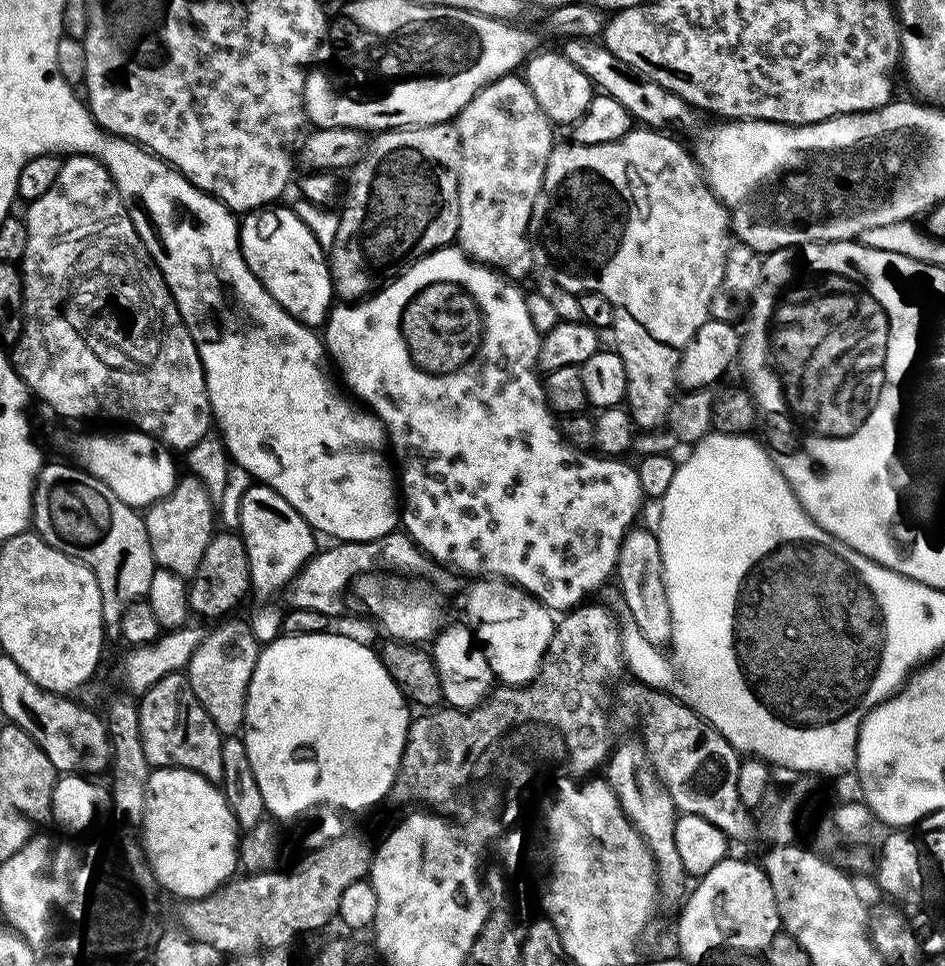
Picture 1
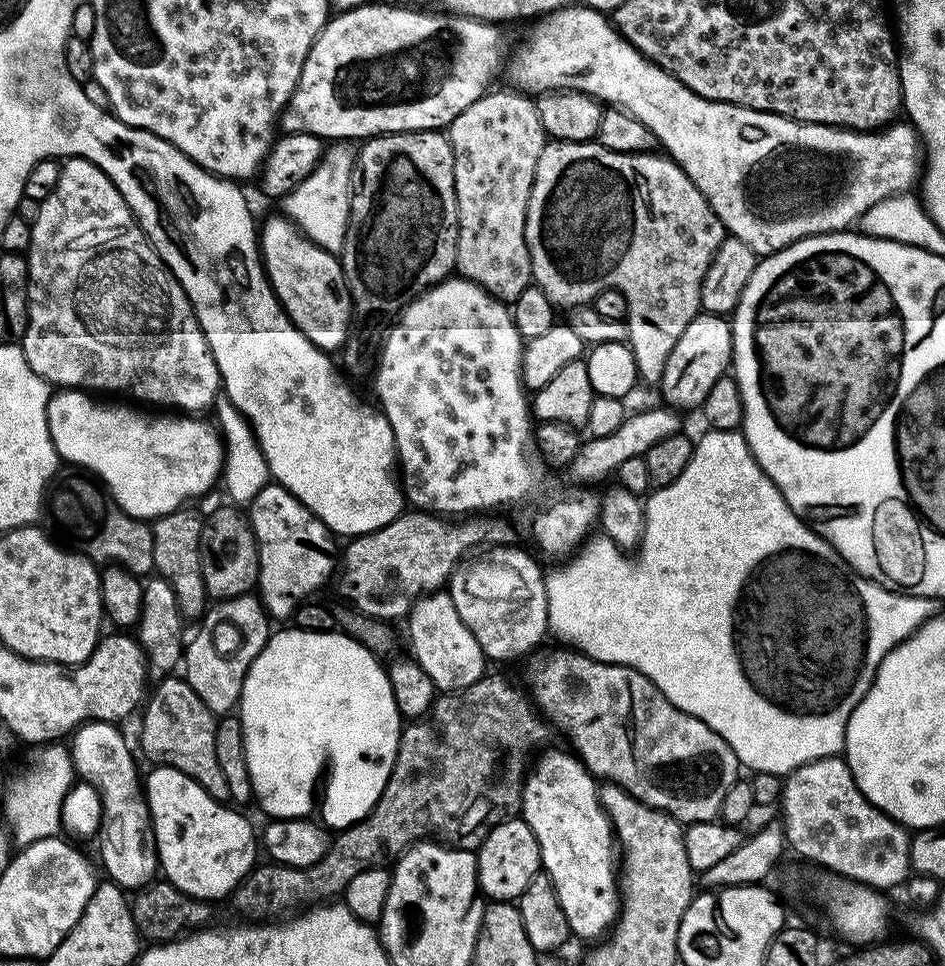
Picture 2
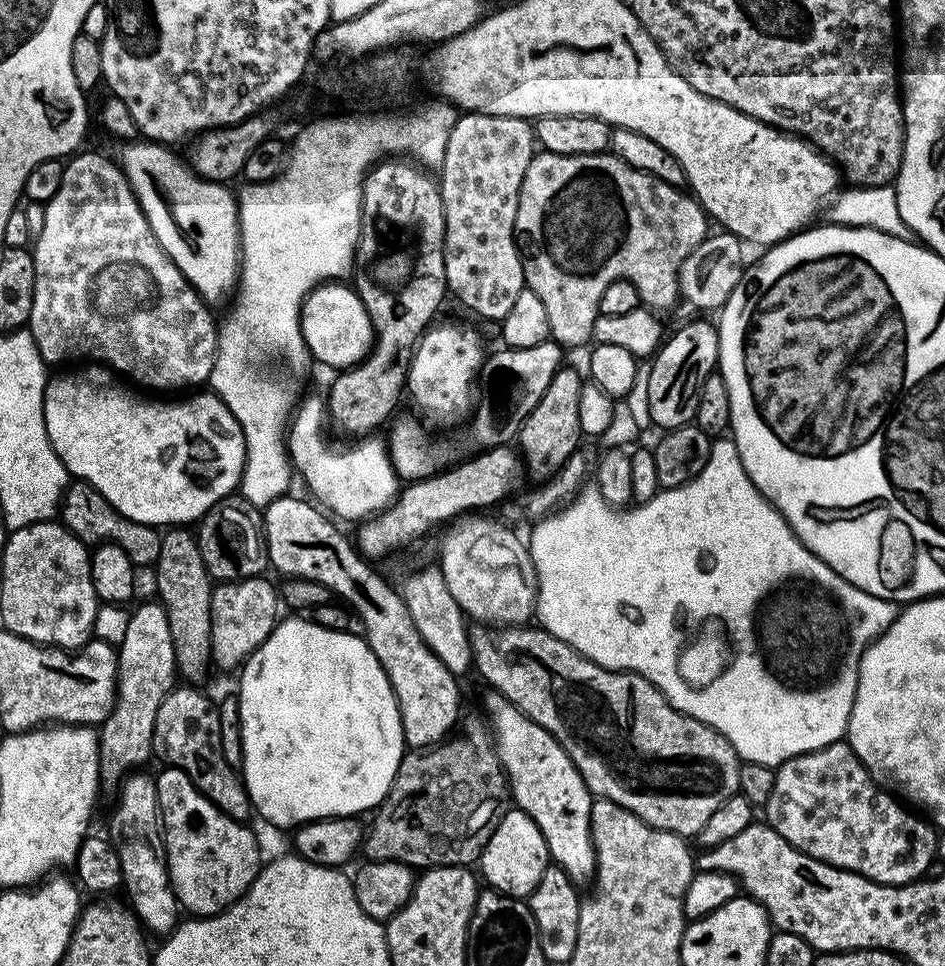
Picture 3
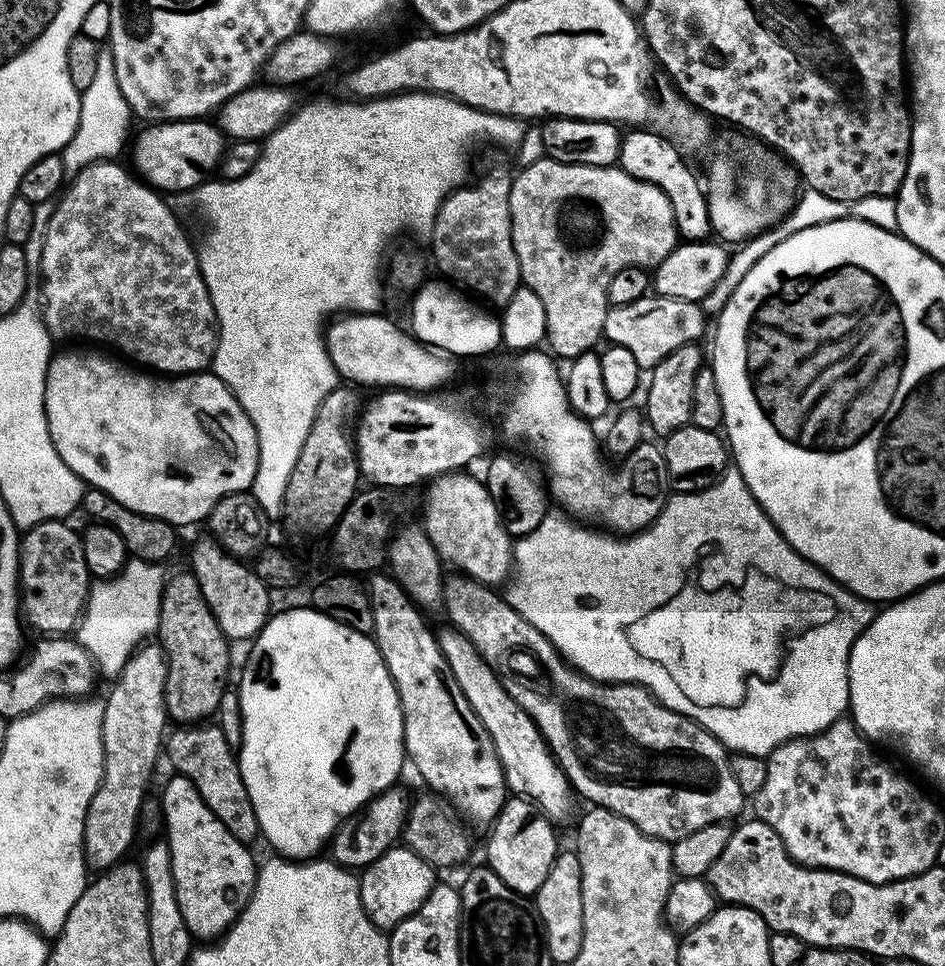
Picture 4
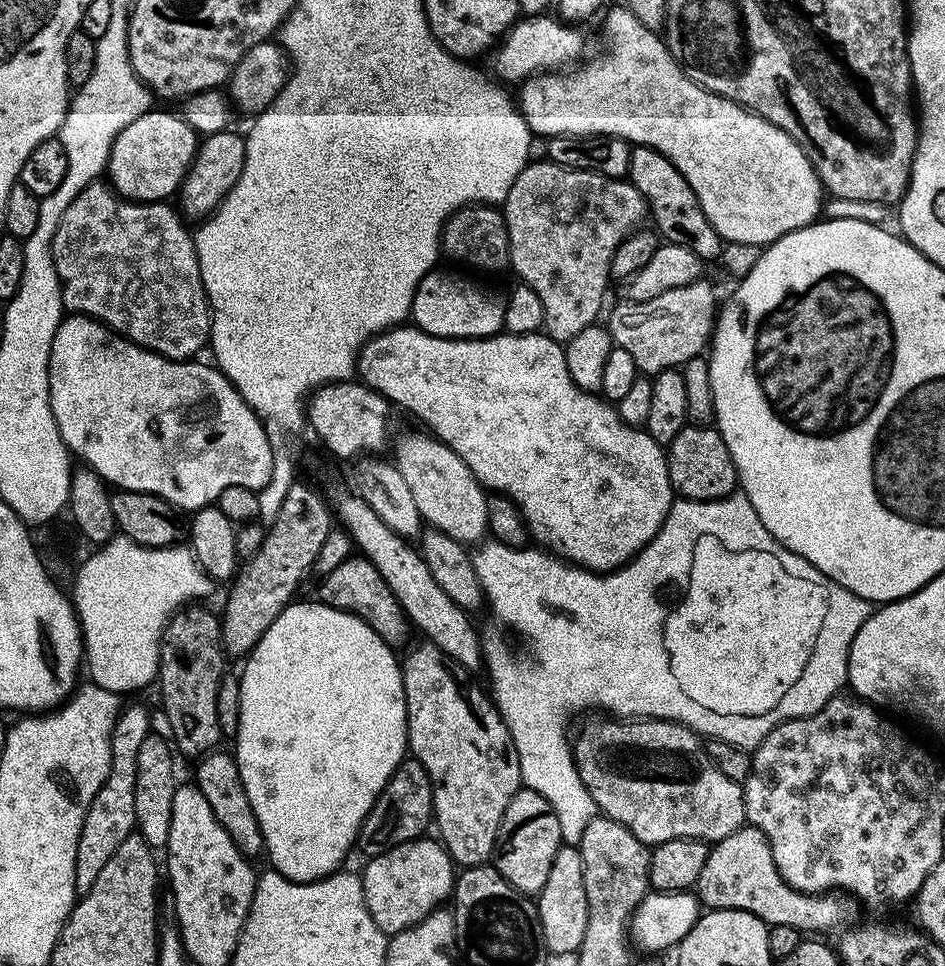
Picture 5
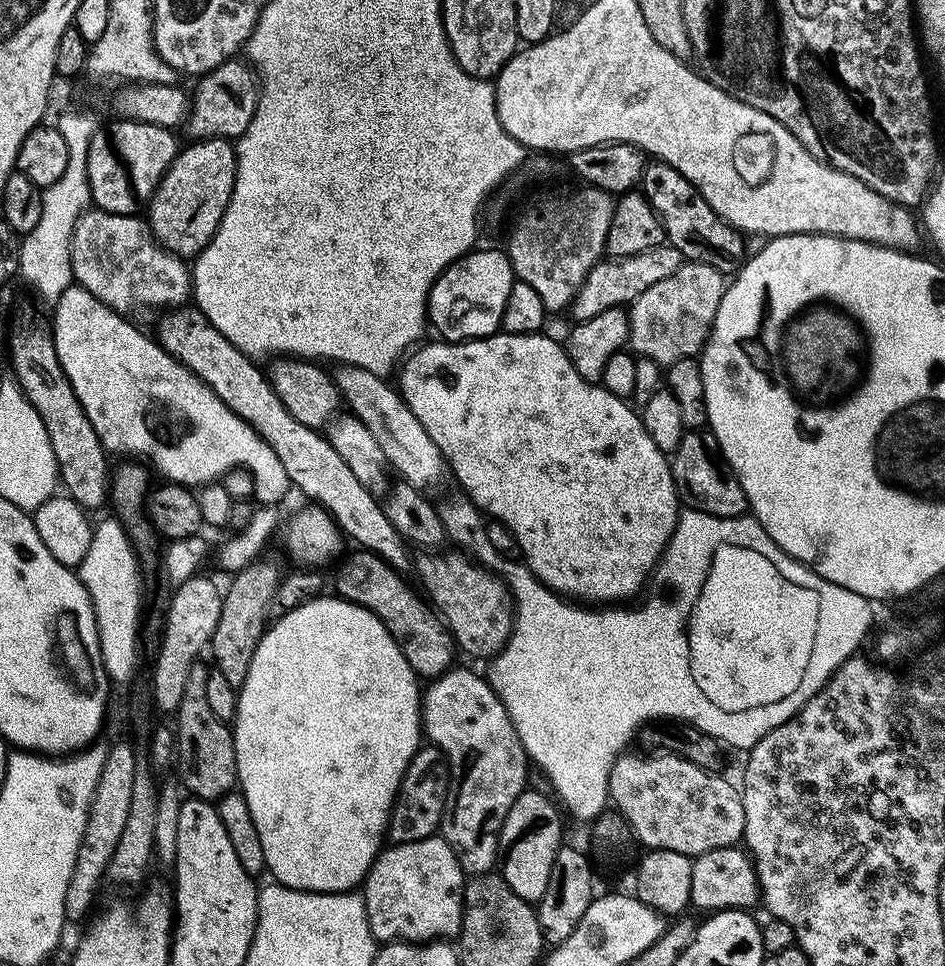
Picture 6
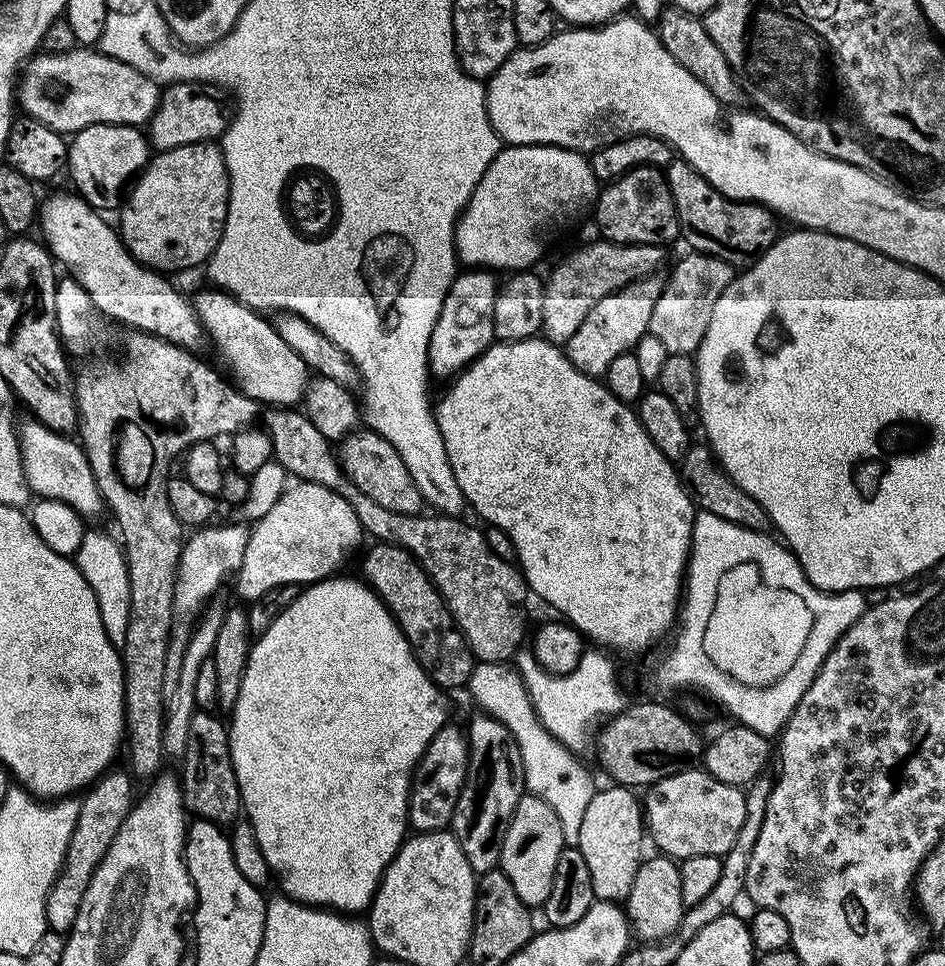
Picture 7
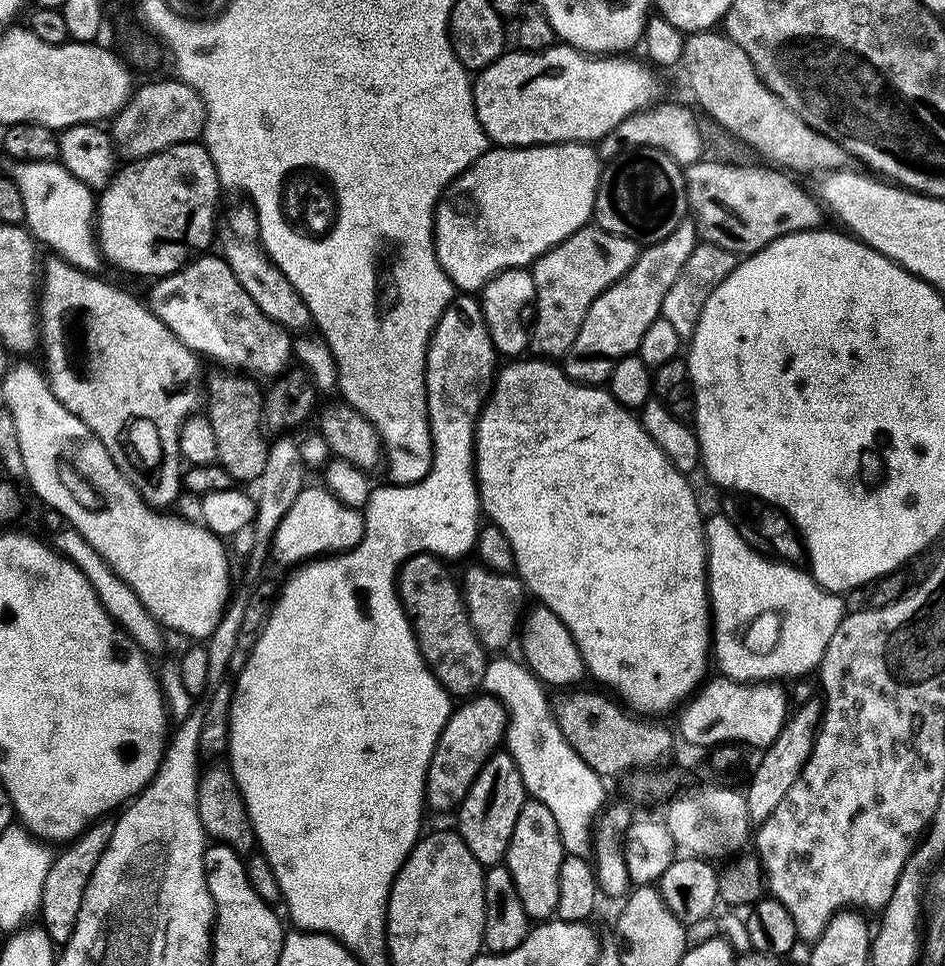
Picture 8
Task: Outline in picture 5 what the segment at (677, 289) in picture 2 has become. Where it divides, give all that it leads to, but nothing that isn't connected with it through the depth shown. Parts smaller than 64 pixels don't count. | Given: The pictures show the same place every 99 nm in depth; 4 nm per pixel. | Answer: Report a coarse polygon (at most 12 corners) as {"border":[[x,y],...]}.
{"border":[[529,162],[511,271],[567,345],[597,323],[649,210],[627,179]]}

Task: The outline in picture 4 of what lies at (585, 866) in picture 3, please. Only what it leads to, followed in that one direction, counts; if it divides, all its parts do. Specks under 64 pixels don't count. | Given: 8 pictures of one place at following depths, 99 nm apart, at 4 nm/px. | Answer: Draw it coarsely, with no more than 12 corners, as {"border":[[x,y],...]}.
{"border":[[451,626],[442,654],[498,750],[504,783],[549,820],[574,789],[530,714]]}

